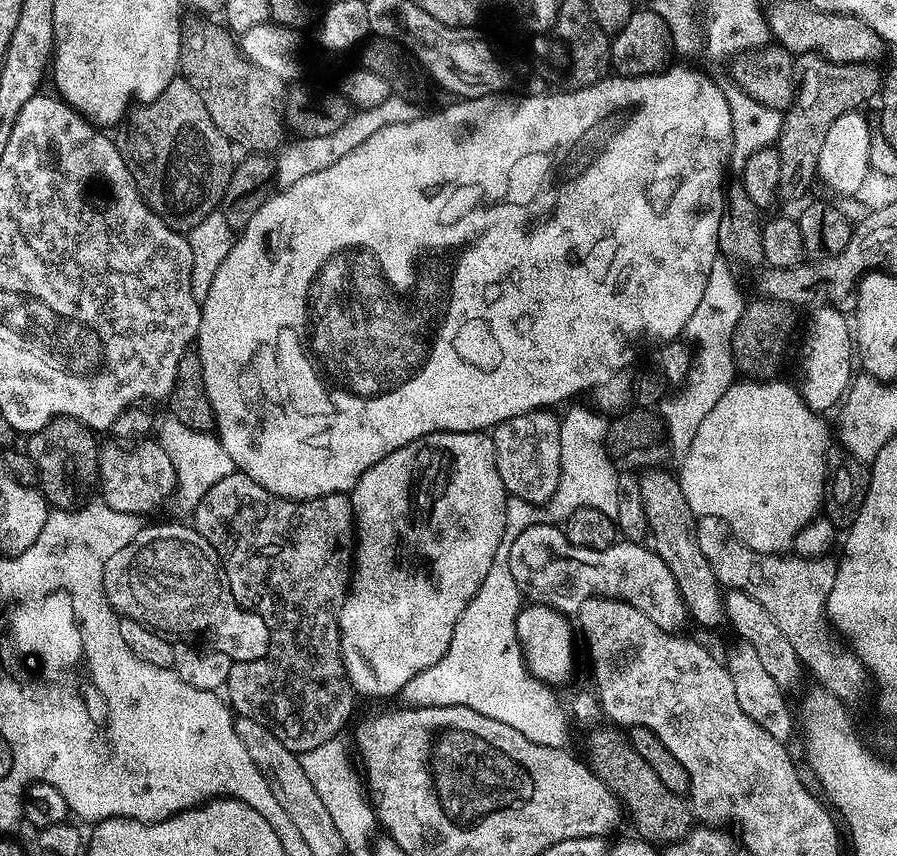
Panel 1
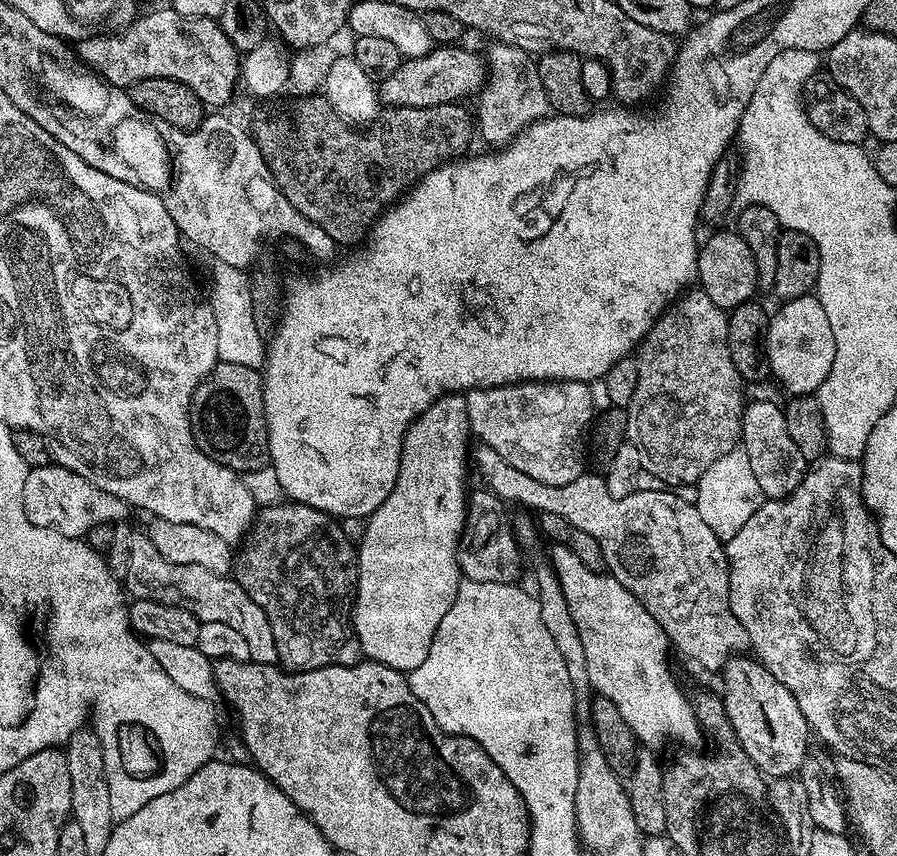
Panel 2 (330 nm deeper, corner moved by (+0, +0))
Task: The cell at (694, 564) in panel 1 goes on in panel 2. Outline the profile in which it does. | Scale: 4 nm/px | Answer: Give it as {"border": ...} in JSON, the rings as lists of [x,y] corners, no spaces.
{"border":[[[737,654],[724,663],[722,703],[726,718],[736,735],[735,743],[754,762],[758,771],[768,778],[792,778],[799,773],[804,760],[809,759],[810,729],[798,702],[770,670],[755,658]]]}

